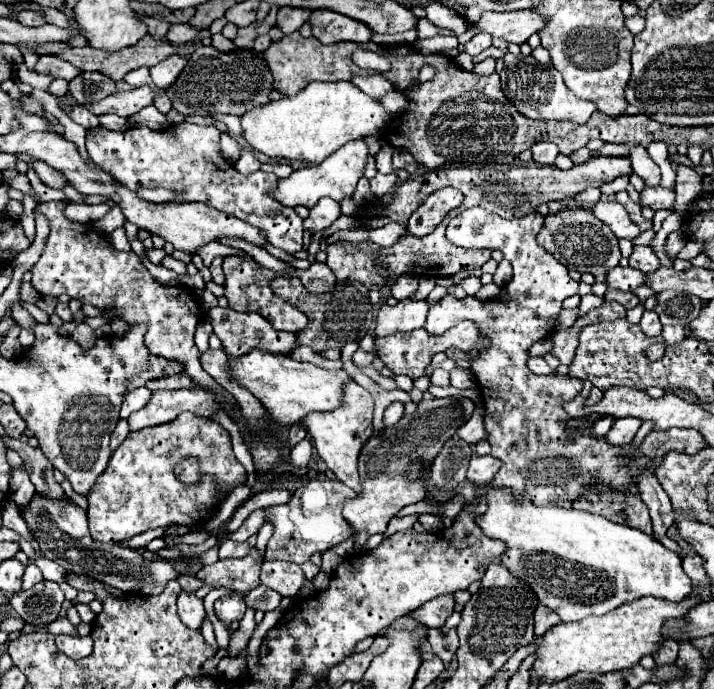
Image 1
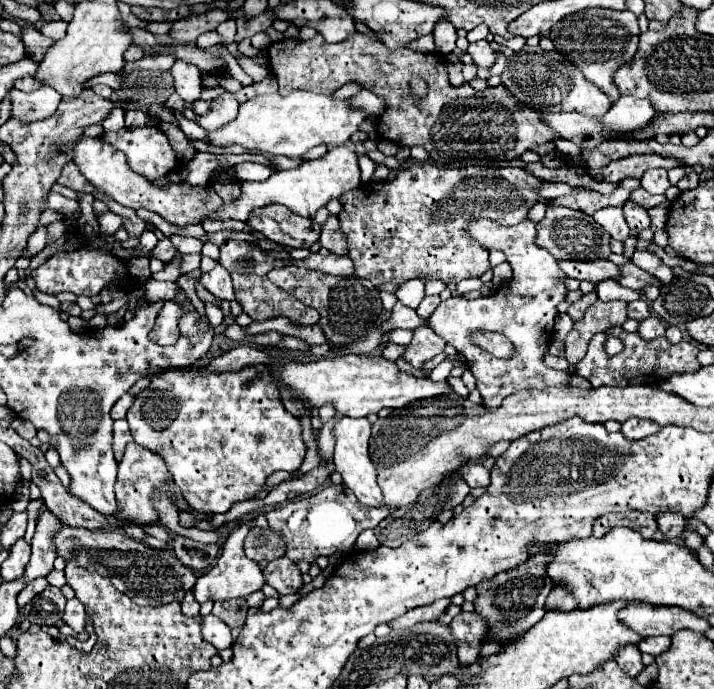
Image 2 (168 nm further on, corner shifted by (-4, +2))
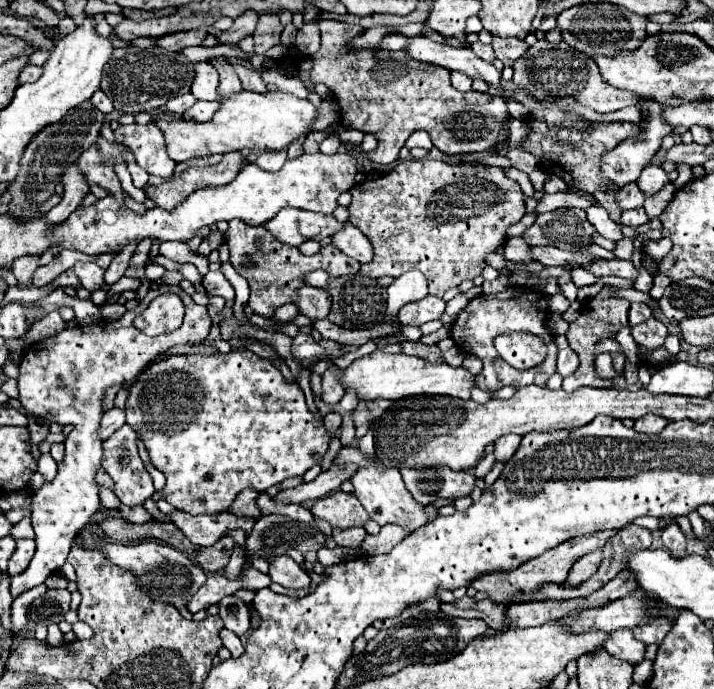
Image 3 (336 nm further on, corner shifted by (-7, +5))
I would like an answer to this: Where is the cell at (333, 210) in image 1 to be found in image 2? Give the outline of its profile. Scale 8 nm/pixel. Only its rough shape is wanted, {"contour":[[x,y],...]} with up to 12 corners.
{"contour":[[330,215],[320,231],[320,245],[346,253],[338,217]]}

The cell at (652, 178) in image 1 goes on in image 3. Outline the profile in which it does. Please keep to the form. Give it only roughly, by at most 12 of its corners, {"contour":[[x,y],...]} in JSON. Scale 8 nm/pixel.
{"contour":[[661,166],[643,168],[637,186],[645,196],[659,192],[667,182]]}

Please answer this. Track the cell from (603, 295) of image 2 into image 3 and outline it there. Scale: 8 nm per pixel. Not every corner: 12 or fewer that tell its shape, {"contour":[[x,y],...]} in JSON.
{"contour":[[583,268],[571,270],[571,280],[579,288],[597,282]]}

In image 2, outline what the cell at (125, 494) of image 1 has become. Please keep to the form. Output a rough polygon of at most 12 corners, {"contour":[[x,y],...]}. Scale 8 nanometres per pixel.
{"contour":[[128,443],[118,467],[114,517],[156,525],[154,493],[174,505],[164,459]]}

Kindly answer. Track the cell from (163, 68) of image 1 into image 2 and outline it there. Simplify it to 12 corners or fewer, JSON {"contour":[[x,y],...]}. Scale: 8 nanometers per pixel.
{"contour":[[176,61],[170,69],[176,93],[192,103],[200,99],[200,69]]}

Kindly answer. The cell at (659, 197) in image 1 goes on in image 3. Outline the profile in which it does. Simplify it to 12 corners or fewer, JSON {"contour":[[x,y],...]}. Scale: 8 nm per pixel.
{"contour":[[627,184],[617,192],[619,210],[633,210],[643,206],[645,194]]}

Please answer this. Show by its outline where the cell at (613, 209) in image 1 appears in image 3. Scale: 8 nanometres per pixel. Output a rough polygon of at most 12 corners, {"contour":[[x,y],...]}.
{"contour":[[585,208],[589,224],[597,234],[619,242],[621,226],[609,218],[605,208]]}

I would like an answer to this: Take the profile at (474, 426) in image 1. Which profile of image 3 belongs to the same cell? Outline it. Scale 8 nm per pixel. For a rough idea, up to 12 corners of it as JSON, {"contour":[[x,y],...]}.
{"contour":[[509,434],[495,442],[493,454],[507,462],[519,448],[519,436]]}

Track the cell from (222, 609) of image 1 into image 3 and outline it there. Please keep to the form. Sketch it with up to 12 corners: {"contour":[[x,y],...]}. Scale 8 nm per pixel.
{"contour":[[235,596],[219,602],[225,628],[239,638],[249,630],[245,602]]}

